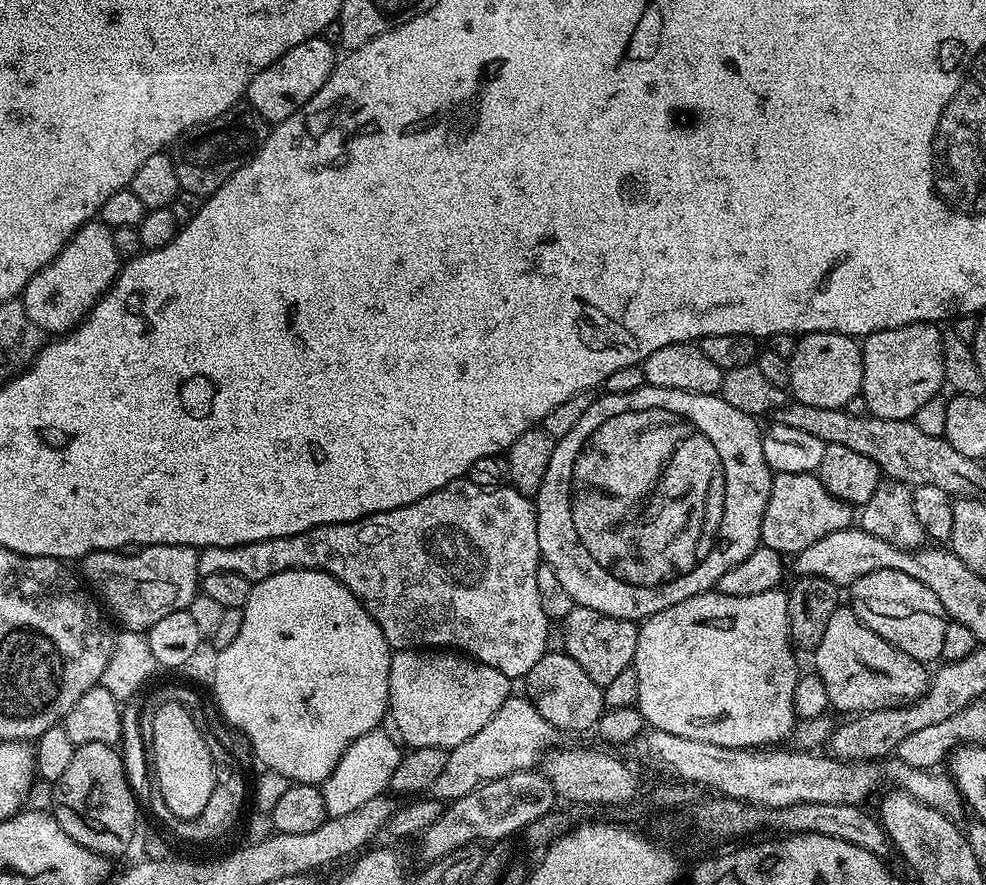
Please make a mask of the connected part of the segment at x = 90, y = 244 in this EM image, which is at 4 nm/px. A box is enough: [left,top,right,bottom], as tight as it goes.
[24,218,122,334]

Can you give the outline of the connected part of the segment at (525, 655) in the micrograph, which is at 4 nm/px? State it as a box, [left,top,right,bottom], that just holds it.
[199,478,550,678]

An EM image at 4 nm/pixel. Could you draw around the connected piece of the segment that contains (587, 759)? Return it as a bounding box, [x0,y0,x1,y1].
[542,748,638,806]

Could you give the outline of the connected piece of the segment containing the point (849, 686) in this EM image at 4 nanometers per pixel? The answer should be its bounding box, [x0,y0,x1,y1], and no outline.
[814,606,930,714]

